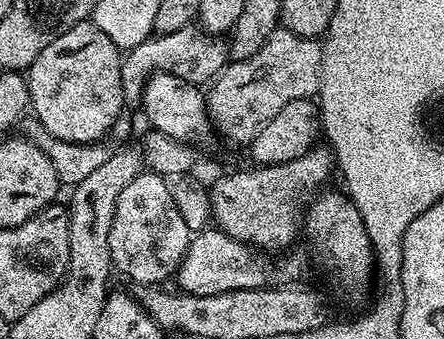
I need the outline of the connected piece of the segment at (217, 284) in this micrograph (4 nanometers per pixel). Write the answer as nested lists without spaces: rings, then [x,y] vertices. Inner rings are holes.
[[[208,228],[202,234],[192,235],[187,252],[175,275],[180,289],[195,296],[215,296],[232,290],[259,290],[270,284],[293,284],[305,270],[305,258],[301,254],[286,253],[281,266],[273,266],[268,253],[235,240],[221,230]]]

